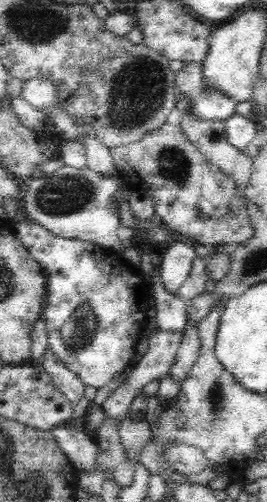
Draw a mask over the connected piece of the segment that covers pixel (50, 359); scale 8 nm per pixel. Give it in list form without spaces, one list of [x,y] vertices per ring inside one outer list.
[[[48,348],[46,356],[44,356],[44,360],[42,360],[42,368],[50,374],[52,382],[60,388],[60,392],[64,394],[64,398],[66,398],[72,406],[76,406],[76,404],[80,404],[80,402],[84,400],[86,384],[80,382],[80,378],[78,378],[72,370],[68,370],[62,362],[58,362],[56,356],[50,352],[50,348]]]

